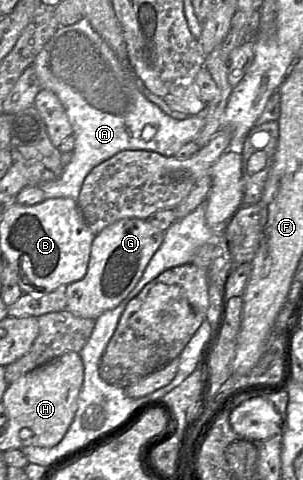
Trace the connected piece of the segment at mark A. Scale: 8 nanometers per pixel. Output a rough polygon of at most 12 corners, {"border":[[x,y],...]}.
{"border":[[85,18],[31,67],[74,137],[46,199],[77,201],[122,151],[175,157],[207,107],[176,120],[134,85]]}

